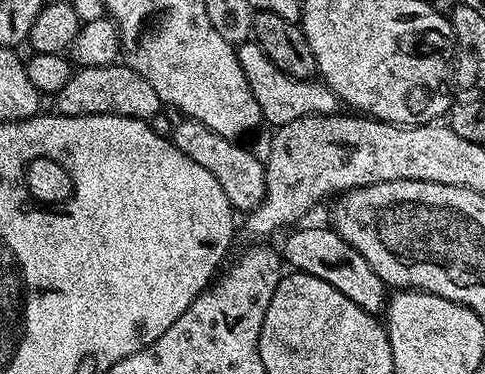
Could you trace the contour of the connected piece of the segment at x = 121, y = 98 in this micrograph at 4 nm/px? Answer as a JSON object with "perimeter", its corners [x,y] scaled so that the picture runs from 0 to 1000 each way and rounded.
{"perimeter":[[[235,168],[212,179],[161,182],[138,211],[130,243],[113,251],[115,299],[130,313],[177,313],[179,307],[229,307],[231,313],[274,313],[282,324],[305,326],[307,313],[336,291],[320,233],[295,211],[274,182],[256,168]]]}

